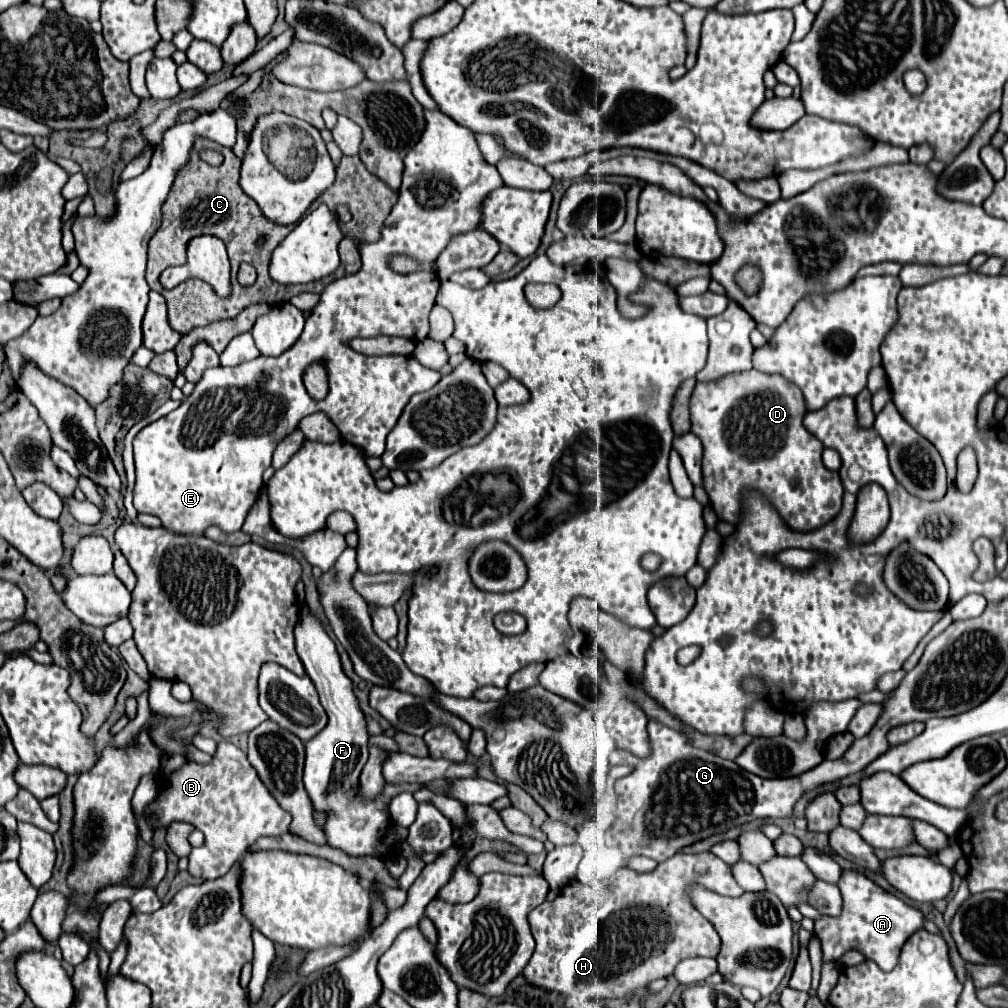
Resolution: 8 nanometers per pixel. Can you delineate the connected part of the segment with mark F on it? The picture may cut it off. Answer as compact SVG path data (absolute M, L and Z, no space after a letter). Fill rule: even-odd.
M306 603L302 605L300 617L294 625L294 643L296 643L296 653L302 659L308 677L314 681L316 691L320 695L320 703L322 703L326 715L328 715L328 725L324 727L324 731L320 731L320 735L316 735L314 739L310 739L306 743L306 763L304 763L304 777L302 777L304 787L308 791L316 811L324 811L328 815L326 821L324 821L324 827L322 827L322 831L326 835L326 845L334 847L334 849L340 849L350 857L366 857L366 855L378 857L378 859L394 857L394 855L398 855L398 849L384 843L384 837L390 829L390 813L388 813L390 801L396 795L400 795L402 791L416 793L420 789L424 789L424 785L420 785L420 783L398 783L398 785L386 783L384 791L374 799L366 799L366 797L360 795L360 773L362 773L362 767L368 759L368 737L370 737L368 729L366 729L366 719L364 719L364 713L360 709L358 697L354 693L352 681L346 677L346 673L342 669L342 663L340 663L334 641L328 637L322 621L312 615L312 611Z

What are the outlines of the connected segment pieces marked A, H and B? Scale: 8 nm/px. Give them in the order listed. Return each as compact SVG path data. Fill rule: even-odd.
M842 869L838 887L844 899L842 913L838 917L822 915L814 921L814 935L822 943L824 961L838 961L846 951L858 949L882 971L892 971L892 967L898 963L898 953L906 939L914 931L922 929L924 915L916 907L906 905L902 899L884 891L864 873L854 869Z
M676 853L650 873L620 869L594 885L584 885L580 881L568 883L554 901L544 901L528 915L536 949L524 967L524 977L528 983L536 983L536 987L548 987L548 991L562 995L578 997L586 993L594 999L616 999L646 995L646 985L654 979L672 975L682 959L716 957L720 951L720 937L710 921L692 905L686 891L692 885L700 885L718 895L740 897L744 893L744 889L734 881L730 865L716 859L712 853Z
M220 741L216 755L208 765L184 763L170 775L158 775L160 791L156 799L146 807L146 819L158 815L154 831L170 825L172 821L184 821L204 833L204 844L192 848L188 857L188 873L200 879L216 879L230 871L230 867L248 851L258 837L284 835L292 817L276 803L270 791L264 787L254 767L248 763L246 753L234 743Z

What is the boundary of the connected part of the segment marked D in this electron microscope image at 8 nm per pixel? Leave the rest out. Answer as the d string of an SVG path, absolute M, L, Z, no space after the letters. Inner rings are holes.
M750 369L750 371L740 371L740 373L730 373L718 381L710 381L710 383L696 383L694 387L694 393L692 393L692 399L690 399L690 419L692 419L692 433L698 435L698 439L702 441L704 445L704 459L702 459L702 479L704 479L704 489L710 497L710 505L714 509L714 513L718 515L718 519L722 521L728 521L732 525L736 525L738 517L740 517L740 511L742 511L742 503L740 503L740 497L742 497L742 489L744 487L750 487L750 489L758 489L762 491L770 503L778 509L778 513L782 515L782 519L786 519L786 523L796 529L796 531L812 531L816 527L822 527L824 523L832 521L838 513L840 513L840 507L842 507L842 481L840 481L840 475L836 471L830 471L824 467L822 463L822 451L824 451L824 445L802 425L802 419L806 415L806 403L804 403L804 395L802 391L786 381L786 379L780 379L780 375L768 375L768 373L762 373L762 371L756 371L756 369Z

